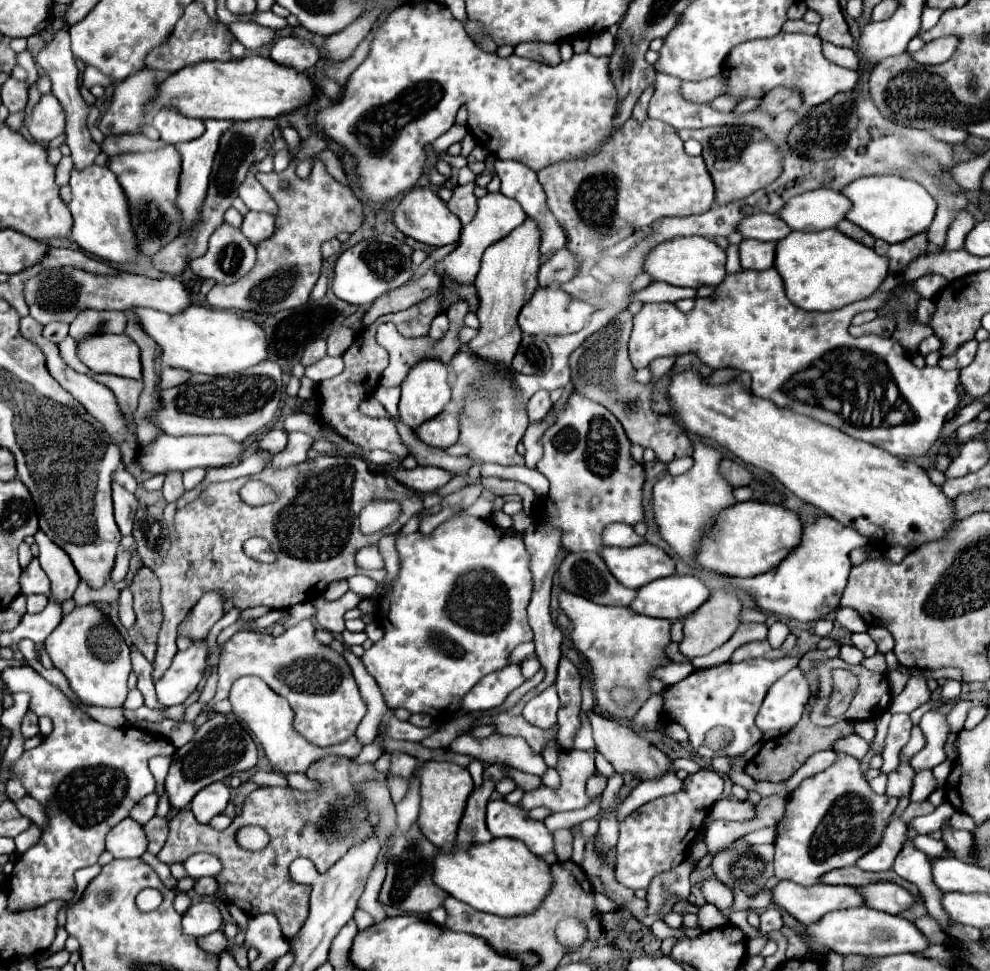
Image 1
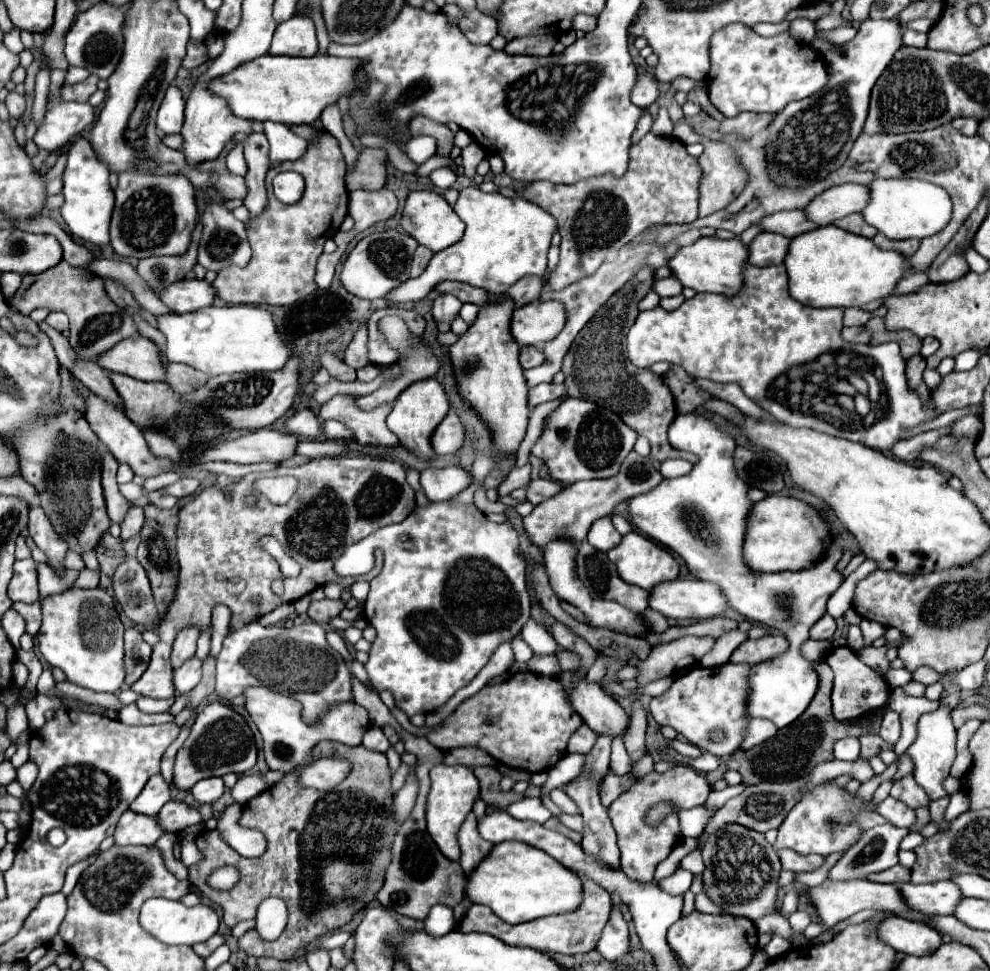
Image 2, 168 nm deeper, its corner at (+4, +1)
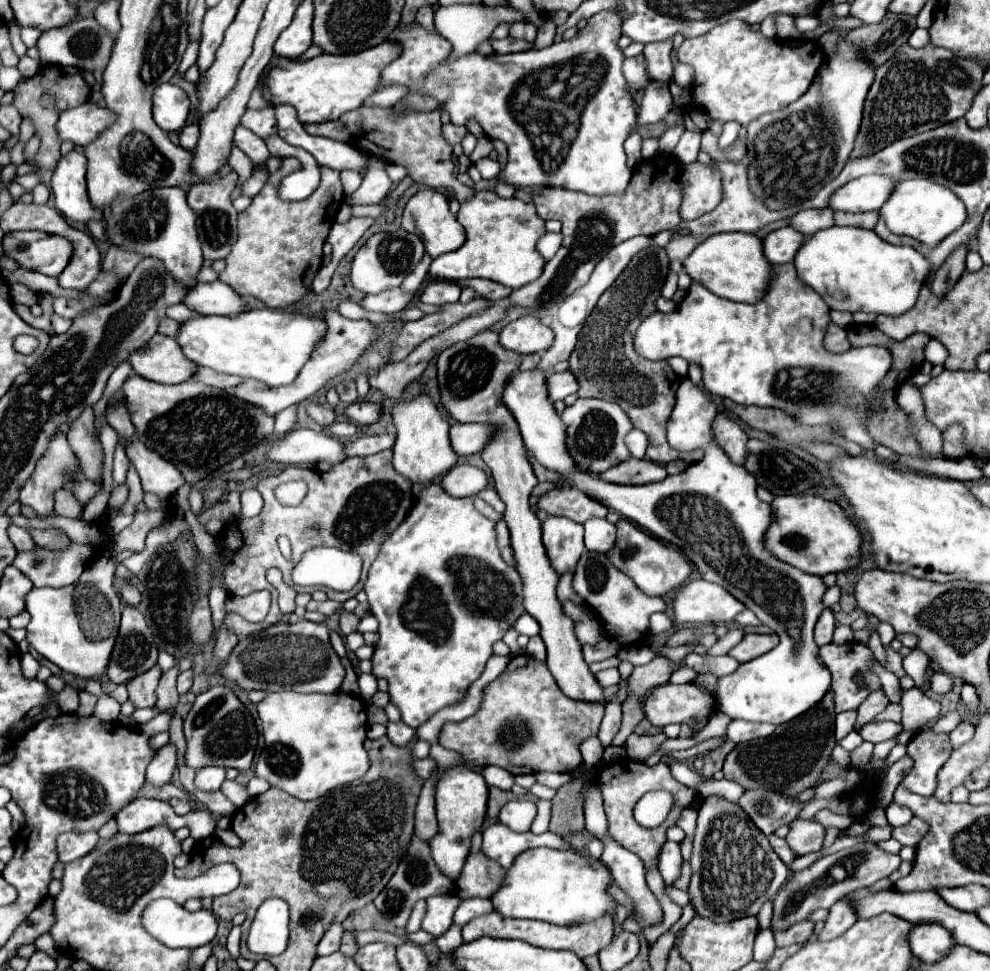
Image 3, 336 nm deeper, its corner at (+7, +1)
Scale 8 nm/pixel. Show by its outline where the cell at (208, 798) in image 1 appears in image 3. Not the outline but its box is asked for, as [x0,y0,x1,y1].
[195,767,225,791]

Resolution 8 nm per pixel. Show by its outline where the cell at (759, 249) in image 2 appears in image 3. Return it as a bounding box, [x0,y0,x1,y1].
[763,227,805,265]

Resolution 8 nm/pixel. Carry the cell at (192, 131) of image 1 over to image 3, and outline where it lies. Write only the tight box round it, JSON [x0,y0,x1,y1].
[153,83,189,131]

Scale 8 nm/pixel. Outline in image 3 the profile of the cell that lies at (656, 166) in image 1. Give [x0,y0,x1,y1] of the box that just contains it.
[509,155,683,307]

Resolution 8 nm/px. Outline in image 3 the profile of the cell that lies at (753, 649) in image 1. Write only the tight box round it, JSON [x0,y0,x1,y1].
[727,635,779,663]

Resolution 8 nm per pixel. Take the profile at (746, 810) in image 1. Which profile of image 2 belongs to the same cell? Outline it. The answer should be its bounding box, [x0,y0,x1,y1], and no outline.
[678,805,712,837]

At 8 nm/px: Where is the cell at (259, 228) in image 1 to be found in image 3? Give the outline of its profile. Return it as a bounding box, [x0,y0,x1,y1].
[233,125,269,165]

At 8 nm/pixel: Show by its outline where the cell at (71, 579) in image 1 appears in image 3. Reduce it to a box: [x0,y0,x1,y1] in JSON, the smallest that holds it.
[19,435,77,519]

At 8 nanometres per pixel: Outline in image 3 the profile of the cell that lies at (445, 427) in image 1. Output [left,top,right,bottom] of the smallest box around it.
[449,423,491,455]

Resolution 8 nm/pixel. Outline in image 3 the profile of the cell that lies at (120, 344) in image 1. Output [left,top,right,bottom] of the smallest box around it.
[127,333,197,385]

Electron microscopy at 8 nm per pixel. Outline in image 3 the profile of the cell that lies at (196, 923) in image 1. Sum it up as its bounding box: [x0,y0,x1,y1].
[141,899,217,949]

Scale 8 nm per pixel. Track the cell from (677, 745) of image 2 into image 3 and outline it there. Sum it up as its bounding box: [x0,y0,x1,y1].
[625,733,665,761]

